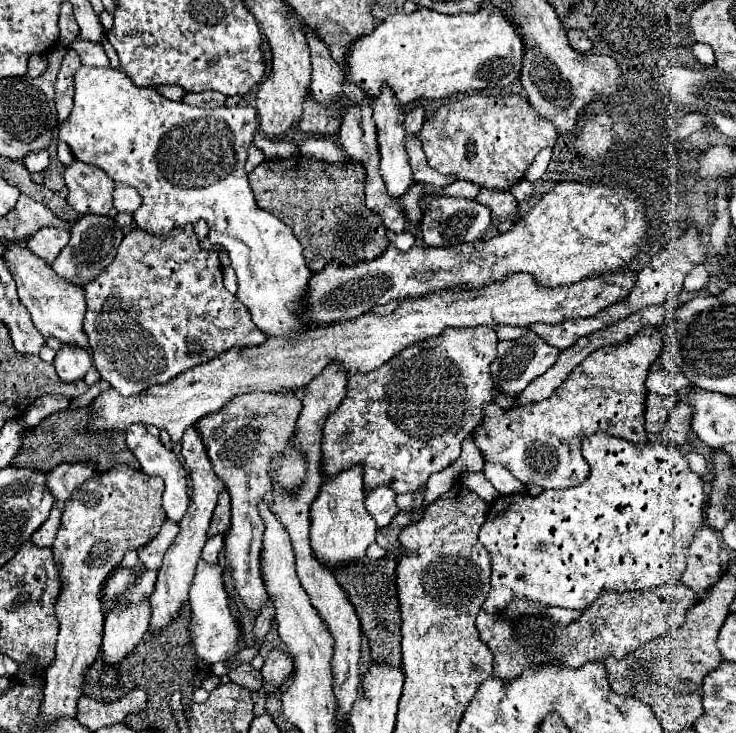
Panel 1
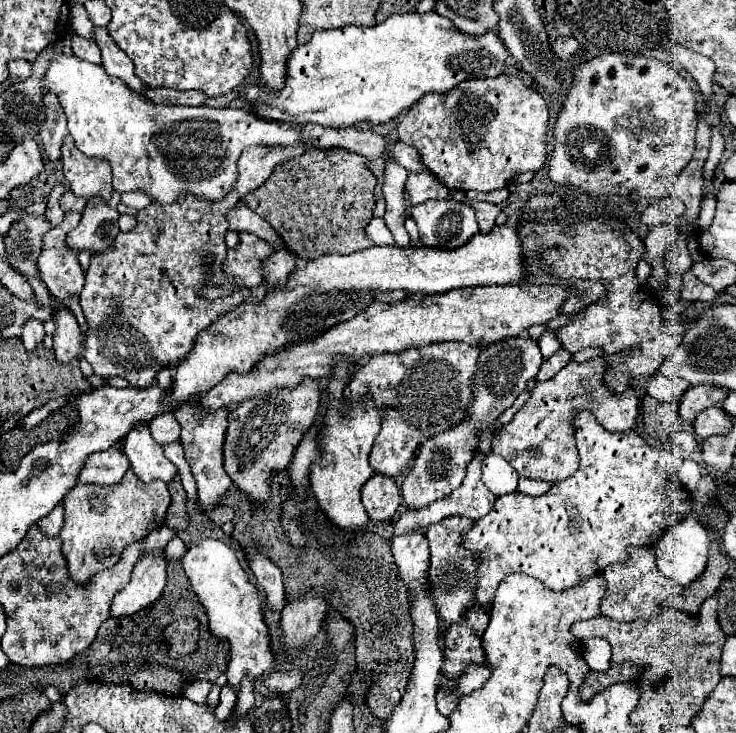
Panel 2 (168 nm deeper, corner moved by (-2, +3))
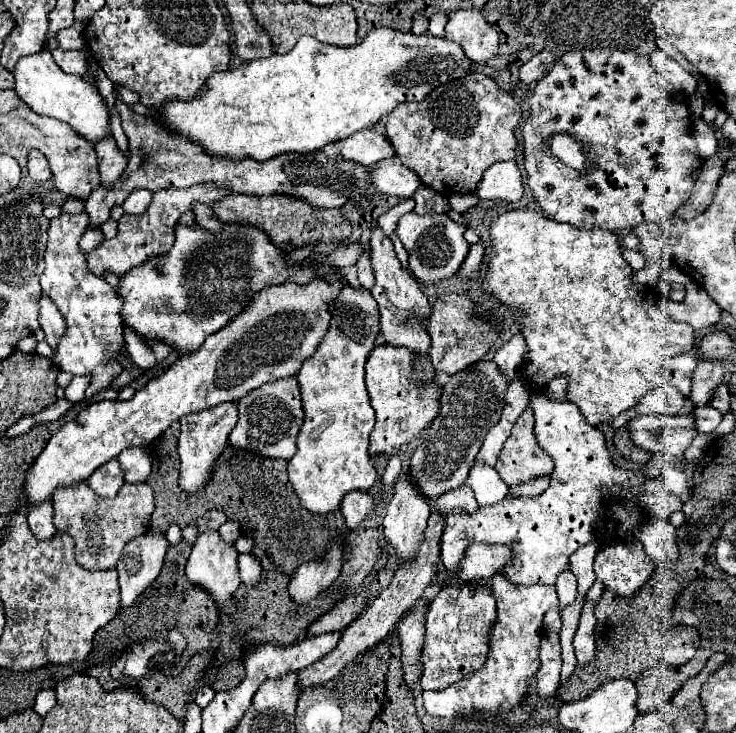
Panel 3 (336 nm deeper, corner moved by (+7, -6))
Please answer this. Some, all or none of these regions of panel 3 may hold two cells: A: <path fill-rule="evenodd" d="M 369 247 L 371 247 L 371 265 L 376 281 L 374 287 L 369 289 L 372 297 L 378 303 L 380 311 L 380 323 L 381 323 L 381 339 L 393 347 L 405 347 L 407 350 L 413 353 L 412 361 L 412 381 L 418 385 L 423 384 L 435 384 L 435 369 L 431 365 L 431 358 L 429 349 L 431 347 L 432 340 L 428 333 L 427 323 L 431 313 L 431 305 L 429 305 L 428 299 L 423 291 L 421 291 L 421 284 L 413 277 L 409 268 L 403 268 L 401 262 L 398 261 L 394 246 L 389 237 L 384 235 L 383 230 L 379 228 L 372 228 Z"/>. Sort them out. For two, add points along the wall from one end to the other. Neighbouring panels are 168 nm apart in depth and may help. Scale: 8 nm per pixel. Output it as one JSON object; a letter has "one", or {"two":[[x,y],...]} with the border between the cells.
{"A":"one"}

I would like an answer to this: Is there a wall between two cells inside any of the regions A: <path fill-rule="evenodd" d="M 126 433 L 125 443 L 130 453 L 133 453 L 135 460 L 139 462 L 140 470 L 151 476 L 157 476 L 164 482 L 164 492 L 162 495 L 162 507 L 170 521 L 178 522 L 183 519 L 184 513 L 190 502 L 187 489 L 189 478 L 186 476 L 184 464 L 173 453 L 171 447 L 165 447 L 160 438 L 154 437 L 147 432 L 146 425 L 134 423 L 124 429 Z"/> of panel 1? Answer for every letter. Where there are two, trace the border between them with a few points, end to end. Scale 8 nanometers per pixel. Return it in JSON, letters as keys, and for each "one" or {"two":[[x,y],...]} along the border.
{"A":"one"}

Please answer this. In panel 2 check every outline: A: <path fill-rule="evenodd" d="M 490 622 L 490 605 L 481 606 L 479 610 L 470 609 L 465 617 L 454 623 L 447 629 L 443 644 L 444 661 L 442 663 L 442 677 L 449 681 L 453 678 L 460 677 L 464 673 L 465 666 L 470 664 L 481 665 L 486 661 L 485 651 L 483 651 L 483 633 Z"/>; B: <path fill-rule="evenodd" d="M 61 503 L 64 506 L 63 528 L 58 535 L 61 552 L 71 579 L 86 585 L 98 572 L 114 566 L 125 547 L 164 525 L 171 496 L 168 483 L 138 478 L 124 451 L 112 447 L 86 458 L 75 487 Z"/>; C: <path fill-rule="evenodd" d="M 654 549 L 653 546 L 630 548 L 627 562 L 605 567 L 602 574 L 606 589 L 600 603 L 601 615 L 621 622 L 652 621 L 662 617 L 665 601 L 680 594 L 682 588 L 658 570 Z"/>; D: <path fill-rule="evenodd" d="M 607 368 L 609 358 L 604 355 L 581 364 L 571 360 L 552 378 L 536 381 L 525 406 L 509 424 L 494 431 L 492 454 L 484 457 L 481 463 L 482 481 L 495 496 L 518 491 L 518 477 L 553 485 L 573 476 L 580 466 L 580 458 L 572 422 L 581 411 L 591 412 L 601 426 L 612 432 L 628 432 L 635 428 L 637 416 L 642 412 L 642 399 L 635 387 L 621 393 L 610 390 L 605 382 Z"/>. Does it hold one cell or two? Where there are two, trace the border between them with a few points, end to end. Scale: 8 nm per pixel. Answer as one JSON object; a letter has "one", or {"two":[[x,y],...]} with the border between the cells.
{"A":"one","B":{"two":[[130,467],[118,481],[108,485],[81,481],[76,483]]},"C":"one","D":{"two":[[492,453],[499,454],[515,470],[518,476]]}}

